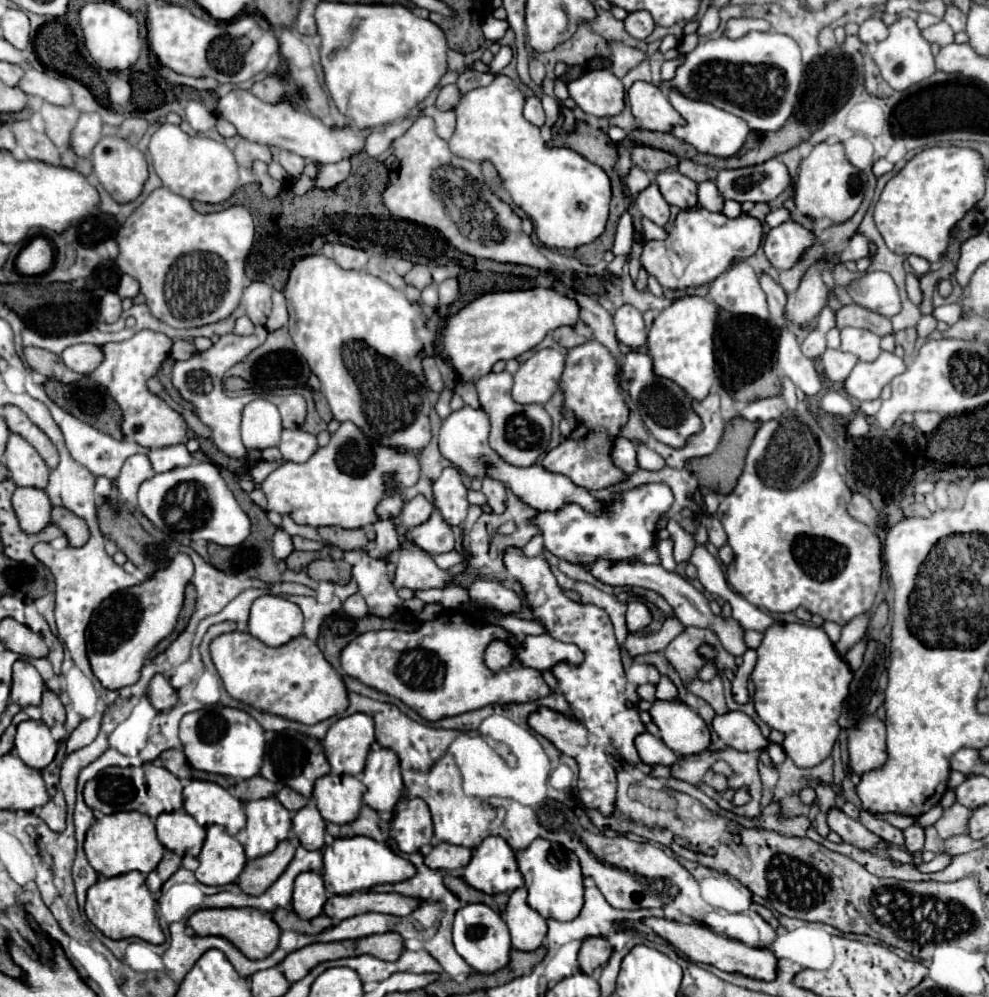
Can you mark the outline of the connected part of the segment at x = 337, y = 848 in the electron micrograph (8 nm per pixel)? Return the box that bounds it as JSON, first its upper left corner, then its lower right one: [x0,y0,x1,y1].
[323,837,415,895]

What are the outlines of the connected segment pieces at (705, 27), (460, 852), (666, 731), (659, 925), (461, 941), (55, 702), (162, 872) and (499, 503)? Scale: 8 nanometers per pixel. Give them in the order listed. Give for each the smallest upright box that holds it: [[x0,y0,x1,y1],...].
[[697,7,719,35],[425,843,471,871],[649,701,711,757],[637,917,777,981],[453,903,511,975],[41,689,65,727],[155,851,181,881],[483,479,505,513]]

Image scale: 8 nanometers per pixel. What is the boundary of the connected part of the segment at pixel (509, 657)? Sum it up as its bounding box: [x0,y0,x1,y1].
[485,633,583,673]

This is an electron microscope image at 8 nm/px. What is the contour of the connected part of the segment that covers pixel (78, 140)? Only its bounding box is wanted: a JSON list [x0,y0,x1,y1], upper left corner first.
[71,113,101,157]

